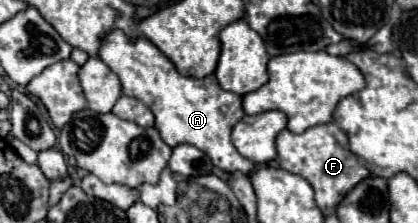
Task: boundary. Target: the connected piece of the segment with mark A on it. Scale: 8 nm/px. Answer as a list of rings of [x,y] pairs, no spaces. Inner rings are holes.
[[[112,31],[104,37],[98,57],[118,75],[124,95],[136,97],[152,109],[156,117],[156,129],[170,147],[176,147],[178,143],[194,145],[226,173],[240,171],[250,175],[256,169],[256,163],[246,161],[246,157],[242,157],[230,141],[230,129],[234,127],[234,121],[240,121],[246,115],[242,113],[242,99],[224,91],[216,77],[208,75],[204,79],[196,79],[180,75],[174,63],[152,41],[146,37],[130,41],[122,31]]]

